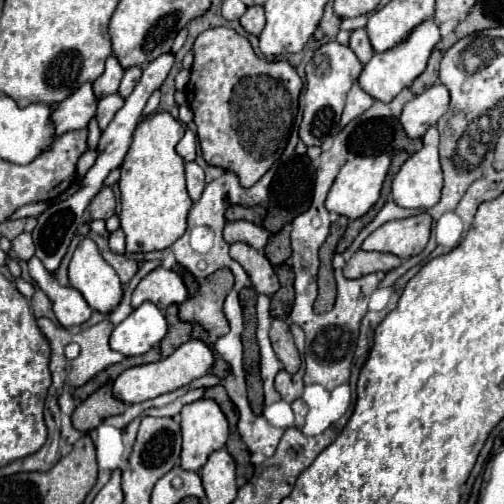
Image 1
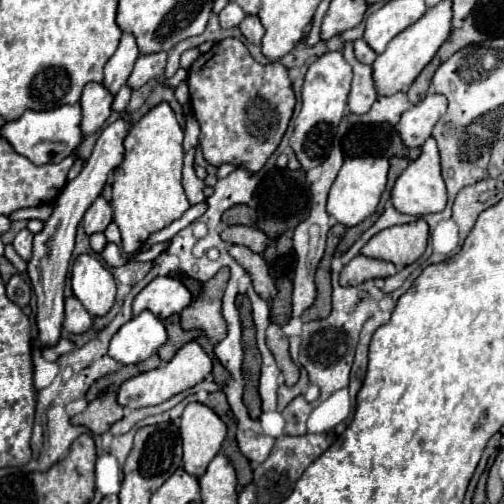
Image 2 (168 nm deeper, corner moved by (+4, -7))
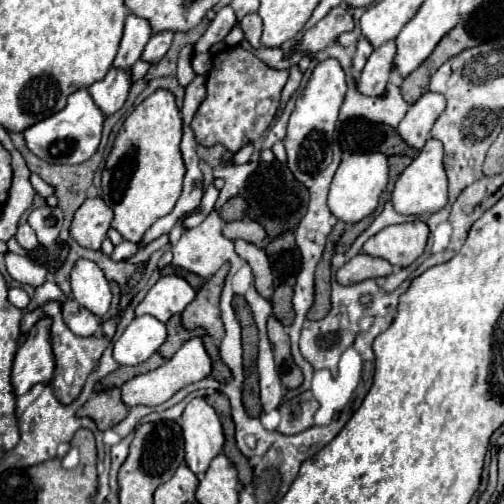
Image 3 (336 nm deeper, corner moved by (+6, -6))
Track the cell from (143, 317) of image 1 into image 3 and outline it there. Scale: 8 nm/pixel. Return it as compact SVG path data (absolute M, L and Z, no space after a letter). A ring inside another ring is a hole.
M136 316L114 344L114 358L122 366L148 360L166 340L166 326L154 316Z

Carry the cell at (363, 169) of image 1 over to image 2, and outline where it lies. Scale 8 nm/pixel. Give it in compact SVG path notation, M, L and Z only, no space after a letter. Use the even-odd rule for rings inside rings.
M346 157L328 195L328 205L326 205L328 215L332 215L338 223L346 227L358 225L360 221L370 217L376 211L380 195L386 187L389 168L389 160L386 157Z

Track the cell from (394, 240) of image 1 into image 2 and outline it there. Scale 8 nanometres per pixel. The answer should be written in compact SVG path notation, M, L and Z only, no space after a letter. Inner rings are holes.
M418 219L414 223L388 227L376 233L362 247L360 253L366 257L390 261L398 269L404 269L426 251L426 243L428 243L428 223L424 219Z

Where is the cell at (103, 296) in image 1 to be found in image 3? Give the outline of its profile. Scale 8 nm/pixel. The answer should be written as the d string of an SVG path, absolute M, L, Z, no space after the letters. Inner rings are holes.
M78 260L72 268L70 280L74 300L98 318L102 318L112 302L112 290L108 288L104 272L90 260Z

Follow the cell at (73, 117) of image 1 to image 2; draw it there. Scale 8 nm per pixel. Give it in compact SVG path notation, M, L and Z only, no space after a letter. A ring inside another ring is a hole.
M88 83L80 97L82 107L82 133L92 135L102 127L102 123L110 117L112 95L102 87L102 83Z

